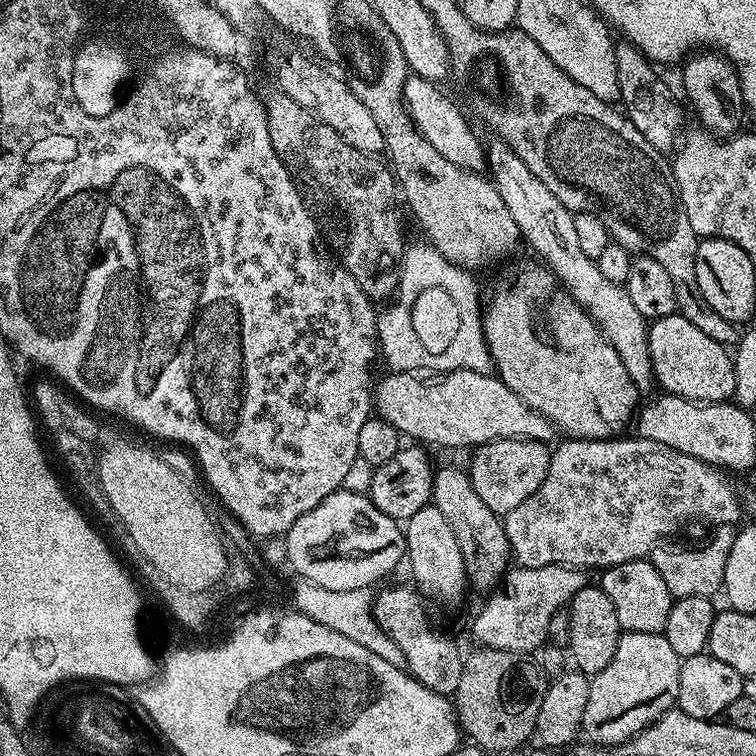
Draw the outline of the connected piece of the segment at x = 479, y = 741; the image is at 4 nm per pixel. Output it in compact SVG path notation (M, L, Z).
M477 647L476 652L464 656L462 666L462 682L458 682L458 690L454 694L454 711L463 735L468 736L473 745L484 749L485 753L512 752L520 748L529 739L533 739L538 722L538 706L542 706L545 677L542 675L537 661L519 652L507 652L497 648Z

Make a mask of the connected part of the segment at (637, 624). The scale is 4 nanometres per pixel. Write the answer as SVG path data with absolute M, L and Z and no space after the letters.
M651 559L622 562L612 568L603 569L599 576L598 587L604 591L606 598L610 598L621 633L663 633L666 618L670 618L674 597L670 590L666 590L666 581L663 580L662 574L658 574L658 570L654 570Z

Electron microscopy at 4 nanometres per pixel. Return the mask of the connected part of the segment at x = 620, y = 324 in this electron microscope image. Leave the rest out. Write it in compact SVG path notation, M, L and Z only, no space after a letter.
M492 138L486 144L486 168L490 173L490 179L495 184L498 194L502 194L502 202L506 202L506 210L510 210L510 218L518 226L523 243L529 244L537 252L539 259L547 267L552 269L557 280L577 302L584 307L584 311L592 317L600 333L618 350L618 358L622 358L622 366L626 366L626 374L630 374L630 382L634 382L637 393L644 394L651 388L657 387L656 375L650 362L650 346L648 345L649 321L644 319L642 314L638 314L638 309L631 300L627 287L622 284L612 284L610 278L602 278L602 270L598 270L596 261L591 260L587 254L583 253L582 246L578 246L578 230L574 230L574 215L568 208L551 192L545 181L539 180L526 162L514 154L514 150L508 147L508 143L499 138Z

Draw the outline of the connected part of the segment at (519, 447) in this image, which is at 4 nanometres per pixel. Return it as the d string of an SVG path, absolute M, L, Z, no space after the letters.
M493 440L490 444L479 445L471 453L470 467L472 485L478 498L482 498L482 502L486 502L486 506L501 518L514 510L514 506L522 506L522 502L526 502L526 498L546 482L546 470L550 470L553 454L553 449L548 447L542 440Z

